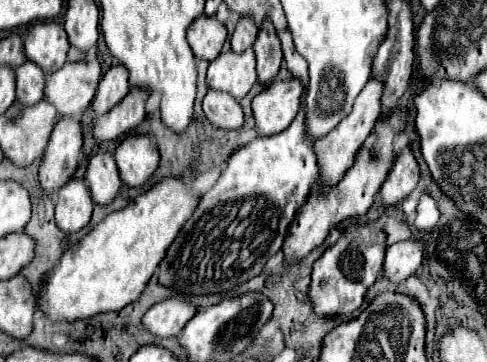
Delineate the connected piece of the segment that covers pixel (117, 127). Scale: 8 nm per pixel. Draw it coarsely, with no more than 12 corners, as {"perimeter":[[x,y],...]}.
{"perimeter":[[132,88],[94,120],[94,138],[110,142],[144,120],[148,92]]}

